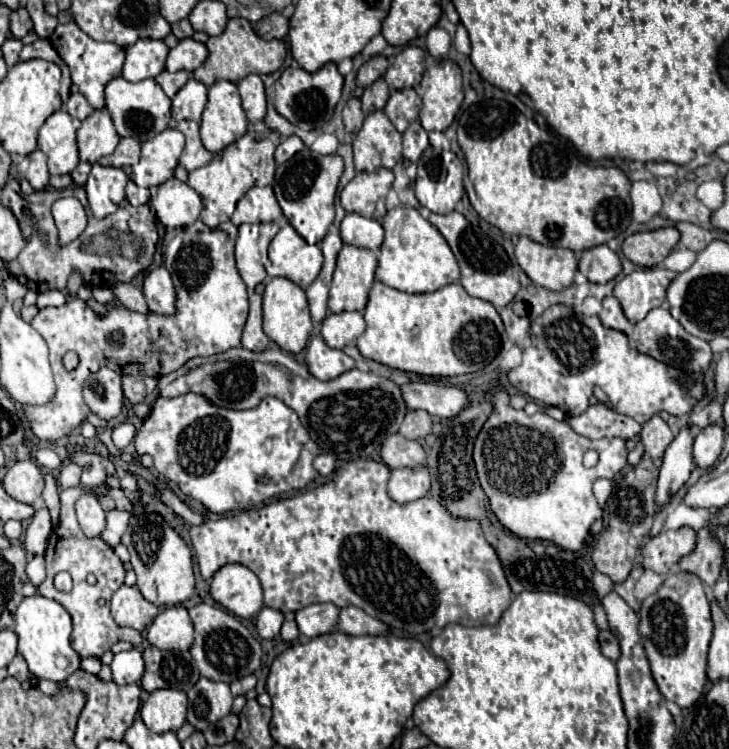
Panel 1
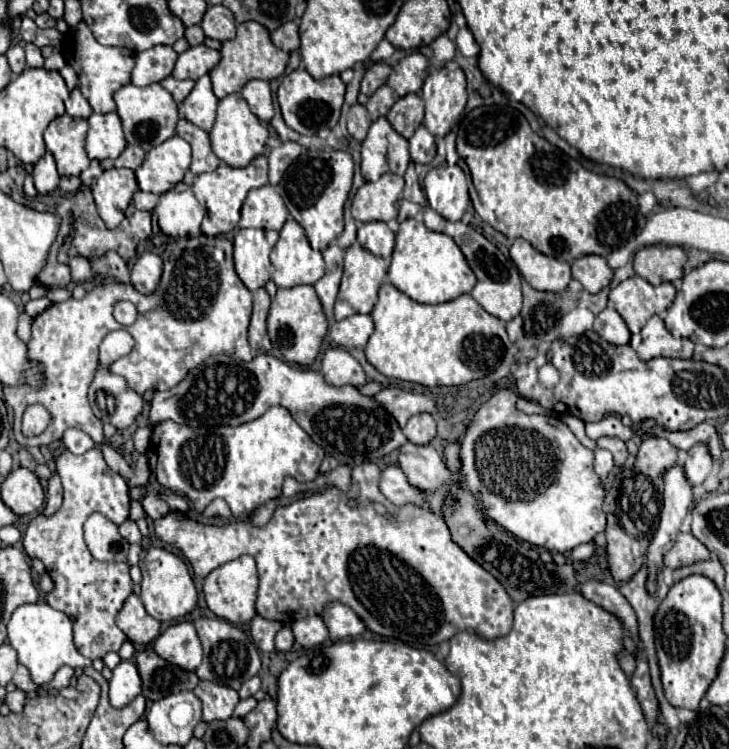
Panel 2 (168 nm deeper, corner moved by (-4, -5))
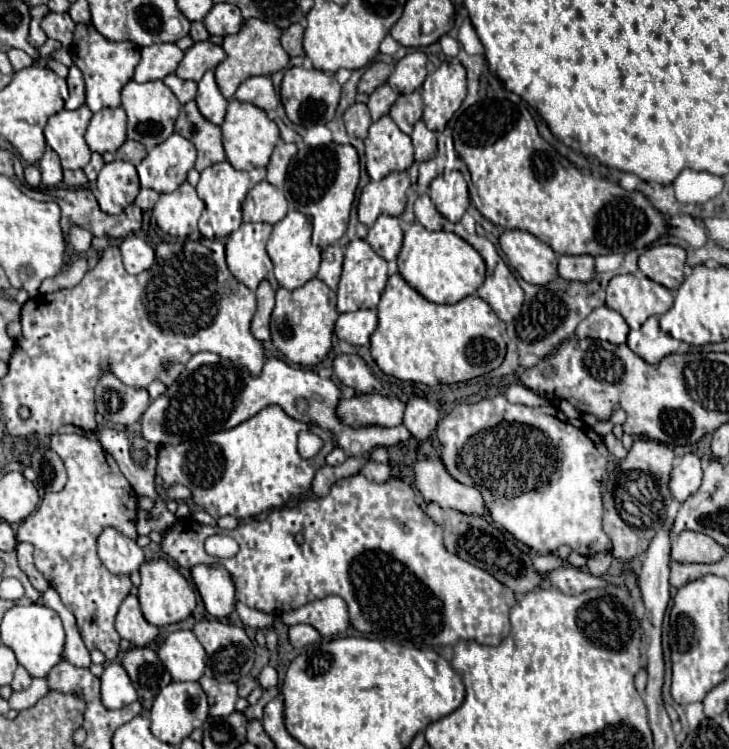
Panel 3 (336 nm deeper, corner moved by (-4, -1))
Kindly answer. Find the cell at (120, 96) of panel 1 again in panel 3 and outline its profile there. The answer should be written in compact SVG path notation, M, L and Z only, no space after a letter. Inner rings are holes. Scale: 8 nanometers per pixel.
M129 81L121 89L121 107L127 113L127 137L151 149L163 143L173 133L173 125L181 105L179 101L175 101L175 95L171 93L171 89L163 85L163 81L147 81L147 83Z

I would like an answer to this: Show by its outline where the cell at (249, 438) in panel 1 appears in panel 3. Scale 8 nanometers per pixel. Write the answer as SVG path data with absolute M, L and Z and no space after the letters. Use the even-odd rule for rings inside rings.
M269 405L265 409L261 409L255 417L243 421L241 425L227 429L227 431L219 431L219 433L211 433L201 441L191 441L191 443L179 443L179 445L161 445L159 447L159 457L157 457L157 475L163 479L163 483L167 487L171 485L185 485L193 491L193 501L203 507L213 519L219 519L223 515L233 515L241 521L259 515L267 509L279 507L285 501L289 501L291 493L305 493L311 489L311 481L313 475L319 467L325 465L325 457L327 453L331 453L333 449L333 439L331 433L317 427L317 425L307 425L301 421L295 421L291 417L287 417L287 413L279 407L279 405ZM301 431L311 431L317 433L323 439L323 449L317 453L317 457L311 459L303 459L299 455L297 449L297 435Z

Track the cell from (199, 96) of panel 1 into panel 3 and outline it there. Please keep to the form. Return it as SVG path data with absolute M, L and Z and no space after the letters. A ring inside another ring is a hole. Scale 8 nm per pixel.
M207 71L203 75L203 79L199 81L199 91L195 97L195 103L199 107L199 111L203 113L203 117L215 125L221 125L225 119L225 107L227 107L227 99L221 95L217 83L215 83L215 75L213 71Z

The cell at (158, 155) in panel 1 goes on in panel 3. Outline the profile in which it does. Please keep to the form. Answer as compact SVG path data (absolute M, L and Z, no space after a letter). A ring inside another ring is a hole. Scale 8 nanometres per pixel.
M173 133L167 141L155 145L147 157L137 165L137 173L141 179L141 187L149 187L155 189L157 193L171 193L175 191L187 177L187 171L193 169L195 163L195 147L191 145L191 141L187 141L183 135Z

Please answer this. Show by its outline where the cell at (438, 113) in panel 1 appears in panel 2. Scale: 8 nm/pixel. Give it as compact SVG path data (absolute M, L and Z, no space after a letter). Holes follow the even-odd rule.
M449 63L425 79L421 89L425 101L423 125L435 137L445 137L457 123L467 103L465 73L459 65Z

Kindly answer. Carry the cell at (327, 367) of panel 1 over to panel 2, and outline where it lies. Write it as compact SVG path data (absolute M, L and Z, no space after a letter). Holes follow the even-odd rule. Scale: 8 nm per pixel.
M329 349L323 355L321 371L327 383L331 385L353 385L363 387L367 383L367 375L359 361L351 357L345 349Z

